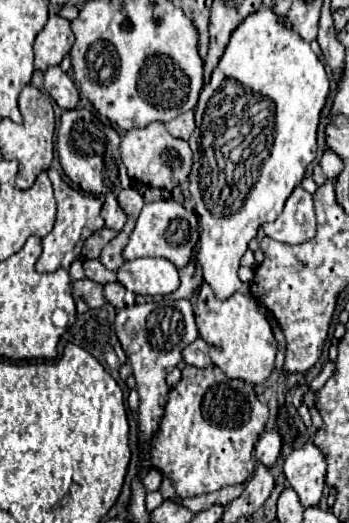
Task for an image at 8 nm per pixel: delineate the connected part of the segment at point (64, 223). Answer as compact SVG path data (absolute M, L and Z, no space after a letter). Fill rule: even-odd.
M49 168L47 170L47 176L53 184L53 190L55 190L55 200L57 200L57 220L55 220L55 226L53 230L41 240L43 244L43 252L41 256L37 258L35 262L35 270L37 272L55 272L59 268L65 268L69 270L71 262L79 258L81 254L81 248L83 248L83 242L87 240L87 236L91 236L91 232L97 232L99 228L103 228L103 218L101 218L101 206L103 202L97 198L97 196L91 196L91 194L83 194L75 188L71 188L69 184L63 182L63 178L59 176L57 170Z

